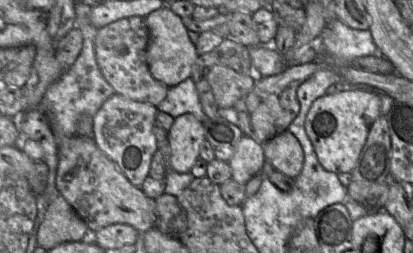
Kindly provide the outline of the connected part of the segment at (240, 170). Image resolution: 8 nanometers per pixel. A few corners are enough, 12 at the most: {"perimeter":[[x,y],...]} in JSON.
{"perimeter":[[243,135],[229,160],[232,179],[262,172],[263,144]]}

